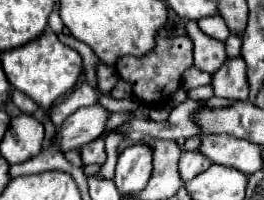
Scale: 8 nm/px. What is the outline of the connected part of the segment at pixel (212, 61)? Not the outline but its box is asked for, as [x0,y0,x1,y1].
[185,21,227,73]

